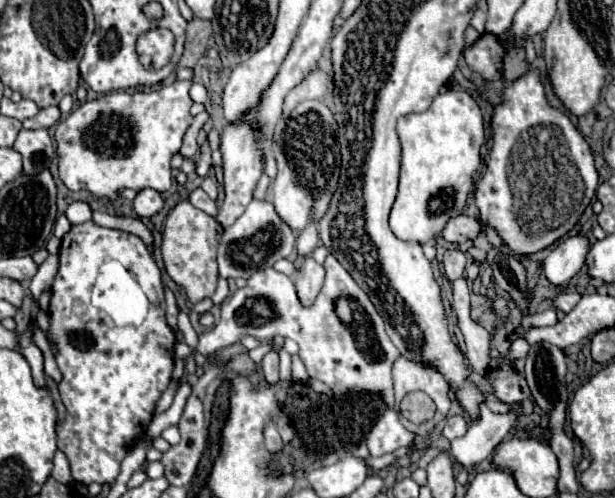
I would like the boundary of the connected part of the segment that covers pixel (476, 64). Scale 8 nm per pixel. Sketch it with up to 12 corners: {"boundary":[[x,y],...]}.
{"boundary":[[483,33],[463,53],[485,81],[503,81],[501,41]]}

